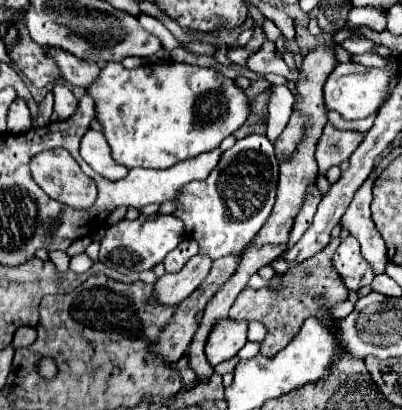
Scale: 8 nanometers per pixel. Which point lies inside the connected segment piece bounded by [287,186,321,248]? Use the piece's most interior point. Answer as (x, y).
(304, 219)

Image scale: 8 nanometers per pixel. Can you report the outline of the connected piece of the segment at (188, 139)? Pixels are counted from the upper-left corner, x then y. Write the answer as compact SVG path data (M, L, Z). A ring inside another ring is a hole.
M121 62L105 64L95 78L95 82L87 88L89 96L97 100L97 120L105 128L105 138L111 146L111 156L117 164L125 168L169 168L175 162L195 158L203 152L211 152L217 148L223 138L233 134L237 128L245 124L251 114L249 98L237 86L235 80L225 78L217 68L201 68L179 62L155 62L145 64L135 70L127 70Z

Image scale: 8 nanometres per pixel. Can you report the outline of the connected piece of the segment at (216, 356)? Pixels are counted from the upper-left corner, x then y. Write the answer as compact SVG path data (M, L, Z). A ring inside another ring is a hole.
M219 320L217 326L211 330L207 344L205 344L205 356L211 366L217 366L219 362L225 362L233 358L243 346L247 344L247 322L235 322L235 320Z

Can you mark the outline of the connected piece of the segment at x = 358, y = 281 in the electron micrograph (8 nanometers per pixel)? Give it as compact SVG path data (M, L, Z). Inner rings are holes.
M353 236L341 242L341 246L333 256L333 266L343 276L343 282L351 292L357 292L361 286L371 284L375 278L373 268L365 264L365 258L361 256L361 248Z

